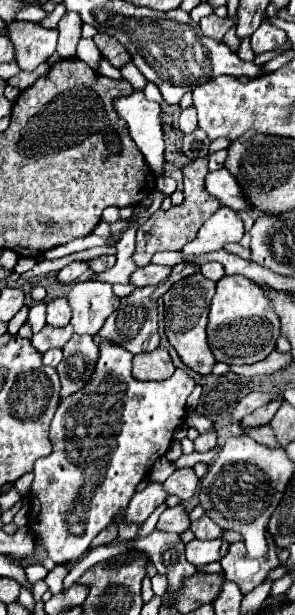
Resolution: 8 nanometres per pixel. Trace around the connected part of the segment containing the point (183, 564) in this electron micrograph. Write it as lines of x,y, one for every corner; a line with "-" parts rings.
153,530
149,536
139,538
135,542
123,542
125,550
145,550
151,556
151,562
155,564
159,574
165,574
169,578
169,590
165,598
173,592
177,592
179,584
193,576
197,568
185,560
185,544
181,542
179,534

